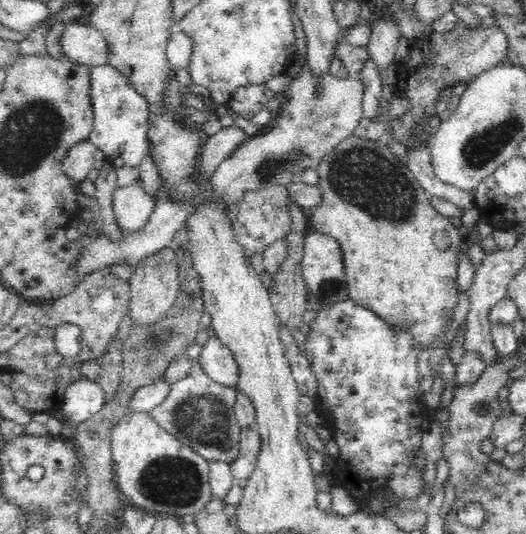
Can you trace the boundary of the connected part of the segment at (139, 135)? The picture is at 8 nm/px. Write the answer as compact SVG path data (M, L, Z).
M111 65L92 67L92 100L96 122L89 140L97 149L101 149L104 155L109 156L107 161L116 169L122 166L140 169L149 152L147 133L150 123L146 100L126 77Z

